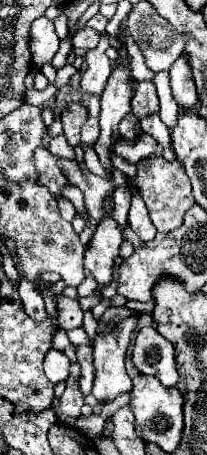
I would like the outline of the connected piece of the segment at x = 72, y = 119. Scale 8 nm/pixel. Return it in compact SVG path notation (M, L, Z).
M71 103L63 115L61 115L61 121L63 121L63 135L67 139L67 143L71 147L77 147L81 141L79 141L79 131L83 127L83 123L87 121L87 109L81 107L79 103Z

